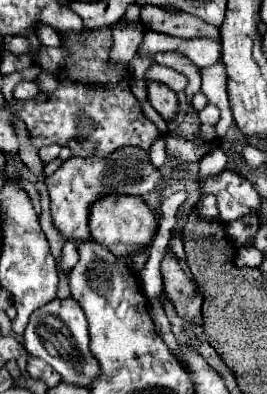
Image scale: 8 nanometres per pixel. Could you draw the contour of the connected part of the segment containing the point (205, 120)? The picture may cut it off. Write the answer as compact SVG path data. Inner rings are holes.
M208 102L207 106L199 112L199 118L202 124L214 126L220 120L220 110L215 104Z

